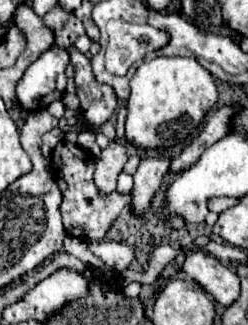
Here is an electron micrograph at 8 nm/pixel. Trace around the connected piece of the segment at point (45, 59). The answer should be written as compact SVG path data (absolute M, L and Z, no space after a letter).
M51 46L23 74L17 88L19 104L27 112L37 112L45 110L49 102L61 98L63 90L57 88L57 76L59 72L65 72L67 64L69 64L69 54L57 46Z

